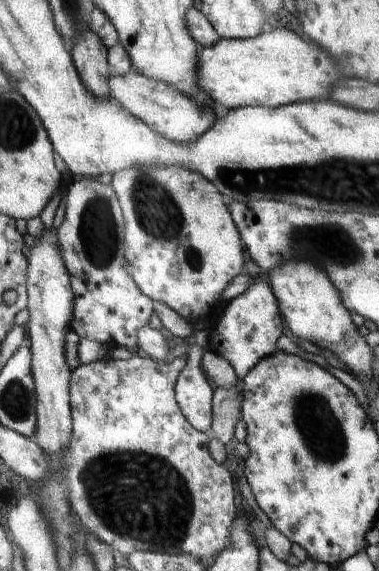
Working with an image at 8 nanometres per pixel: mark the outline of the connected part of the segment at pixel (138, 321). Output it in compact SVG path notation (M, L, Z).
M91 178L68 179L68 192L66 216L58 229L58 236L60 236L62 254L66 258L66 266L72 274L74 308L72 308L71 330L79 338L112 346L124 346L135 352L138 347L139 330L149 324L150 318L154 314L154 301L140 292L136 281L132 280L132 276L126 268L124 236L127 227L126 221L123 219L119 196L116 196L115 188L112 188L110 183L102 184L98 179Z

